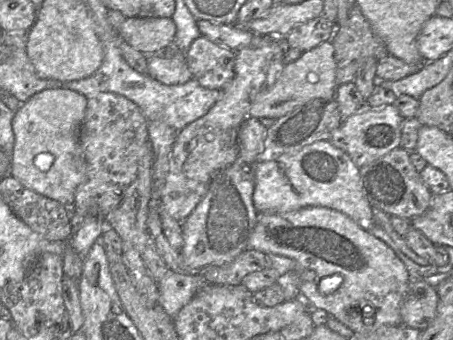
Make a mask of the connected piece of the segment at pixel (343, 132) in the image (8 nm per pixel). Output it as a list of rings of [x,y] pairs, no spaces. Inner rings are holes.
[[[364,104],[363,110],[341,122],[340,126],[332,133],[330,142],[344,151],[353,163],[361,168],[400,147],[403,119],[394,105],[370,108]]]

